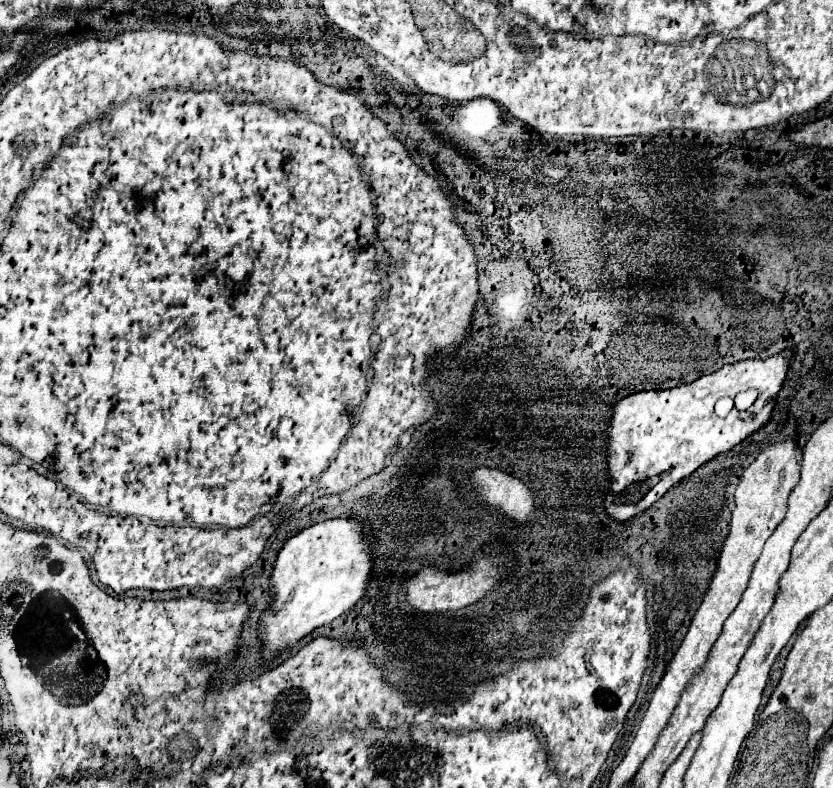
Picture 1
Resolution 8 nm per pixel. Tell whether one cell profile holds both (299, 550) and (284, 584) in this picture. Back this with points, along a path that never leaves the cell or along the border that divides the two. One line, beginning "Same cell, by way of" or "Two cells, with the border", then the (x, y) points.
Same cell, by way of (298, 577)

